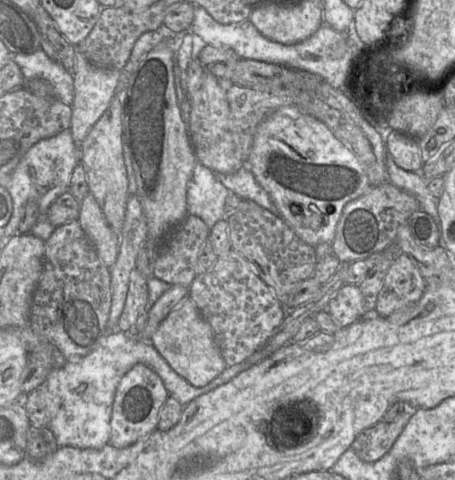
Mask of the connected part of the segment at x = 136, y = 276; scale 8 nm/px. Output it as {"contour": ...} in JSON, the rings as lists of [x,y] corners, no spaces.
{"contour":[[[134,268],[129,277],[129,287],[124,309],[118,321],[120,331],[134,332],[138,316],[148,302],[147,279]]]}

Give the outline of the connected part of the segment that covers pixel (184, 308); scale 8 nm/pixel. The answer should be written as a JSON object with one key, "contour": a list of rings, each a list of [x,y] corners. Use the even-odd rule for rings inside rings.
{"contour":[[[189,295],[159,324],[151,337],[151,343],[174,371],[195,387],[206,386],[227,367],[210,324],[202,317]]]}

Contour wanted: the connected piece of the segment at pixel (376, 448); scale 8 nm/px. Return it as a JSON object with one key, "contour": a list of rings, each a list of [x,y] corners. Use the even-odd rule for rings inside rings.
{"contour":[[[402,413],[393,422],[377,422],[359,434],[351,448],[362,461],[376,462],[390,451],[411,416],[411,413]]]}

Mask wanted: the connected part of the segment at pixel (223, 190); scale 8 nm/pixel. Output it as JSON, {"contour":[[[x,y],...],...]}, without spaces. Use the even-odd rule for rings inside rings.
{"contour":[[[197,161],[187,187],[187,211],[189,214],[202,219],[208,228],[211,229],[216,222],[226,217],[224,205],[229,192],[230,190],[215,177],[212,170]]]}

